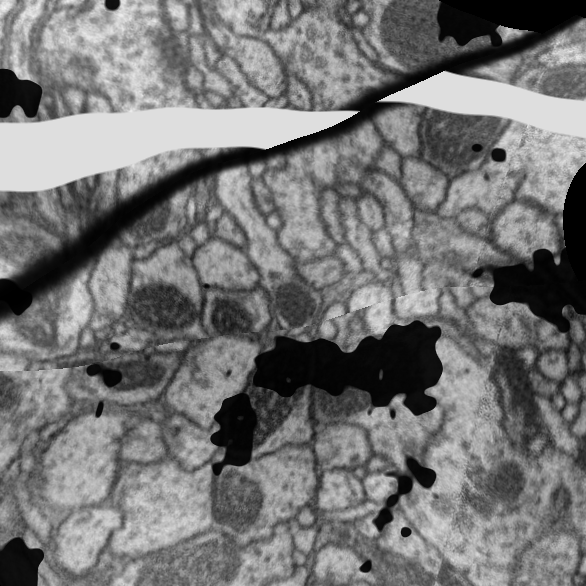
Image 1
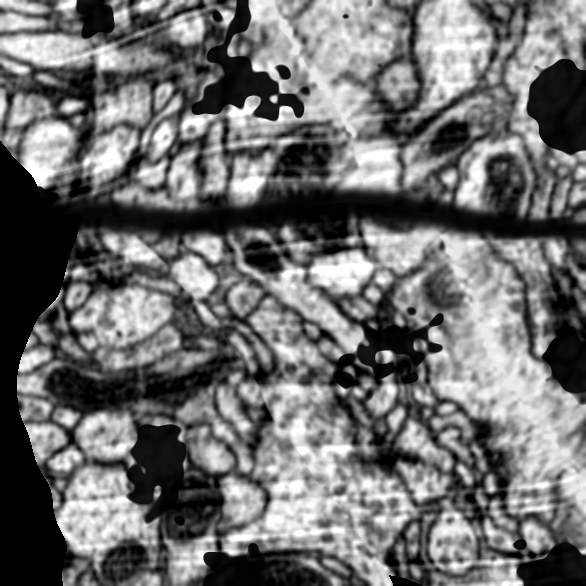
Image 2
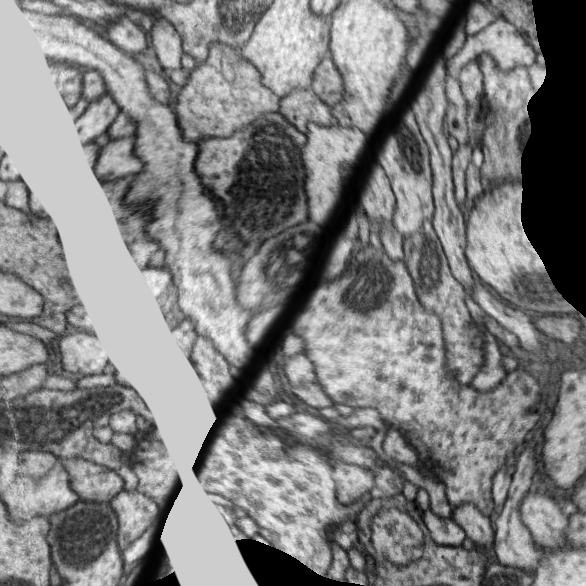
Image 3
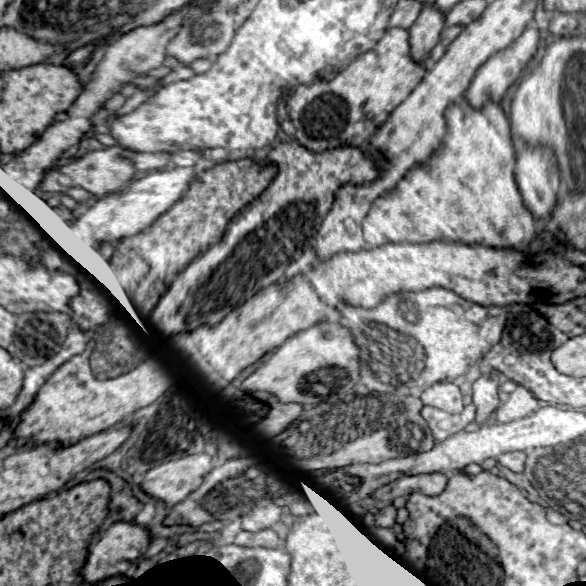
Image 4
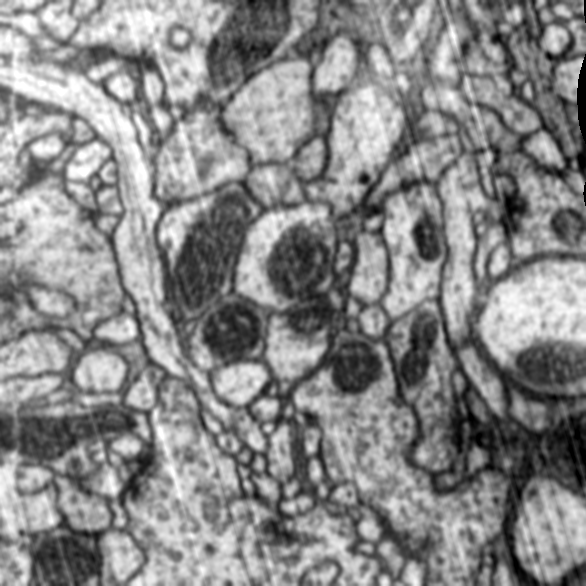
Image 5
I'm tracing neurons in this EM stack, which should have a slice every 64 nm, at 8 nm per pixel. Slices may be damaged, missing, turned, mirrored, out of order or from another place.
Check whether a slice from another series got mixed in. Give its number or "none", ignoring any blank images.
4

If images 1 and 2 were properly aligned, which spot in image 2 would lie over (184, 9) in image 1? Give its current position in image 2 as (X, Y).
(486, 499)

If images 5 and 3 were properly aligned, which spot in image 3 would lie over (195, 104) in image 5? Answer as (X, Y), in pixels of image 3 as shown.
(212, 58)

